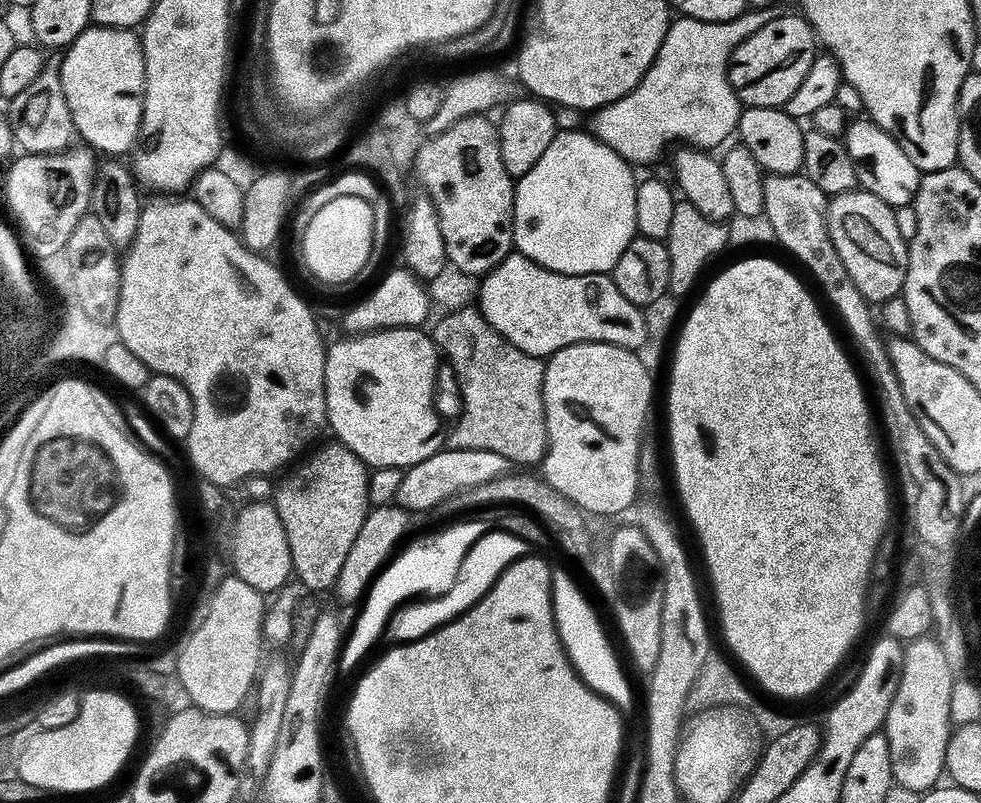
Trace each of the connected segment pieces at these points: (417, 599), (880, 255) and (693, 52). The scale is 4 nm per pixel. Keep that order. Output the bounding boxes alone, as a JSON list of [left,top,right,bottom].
[[338,518,487,678],[828,190,908,305],[591,8,773,166]]

